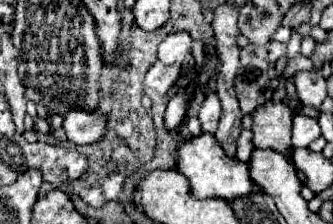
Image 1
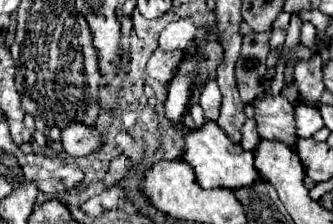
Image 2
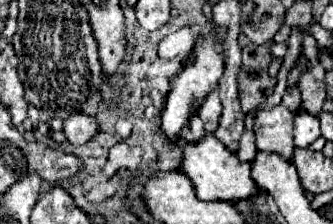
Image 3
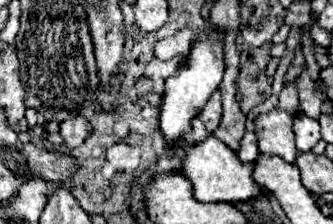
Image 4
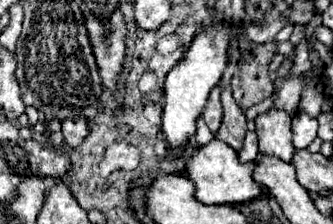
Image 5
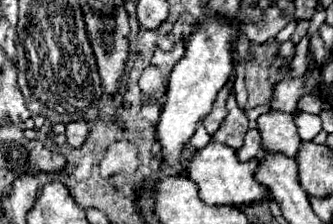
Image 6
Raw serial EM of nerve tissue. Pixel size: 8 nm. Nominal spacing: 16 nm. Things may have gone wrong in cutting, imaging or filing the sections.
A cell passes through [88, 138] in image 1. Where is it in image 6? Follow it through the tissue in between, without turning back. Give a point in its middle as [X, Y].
[76, 130]

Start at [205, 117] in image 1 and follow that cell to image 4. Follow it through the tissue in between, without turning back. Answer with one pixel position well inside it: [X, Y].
[212, 116]

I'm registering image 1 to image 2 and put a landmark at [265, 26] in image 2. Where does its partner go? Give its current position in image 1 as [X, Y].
[264, 39]

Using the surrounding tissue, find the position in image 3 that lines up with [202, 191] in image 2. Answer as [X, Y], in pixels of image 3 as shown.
[199, 202]

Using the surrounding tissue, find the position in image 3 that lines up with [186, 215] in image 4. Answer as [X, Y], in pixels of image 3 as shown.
[190, 213]

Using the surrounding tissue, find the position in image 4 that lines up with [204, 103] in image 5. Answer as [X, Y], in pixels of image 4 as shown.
[205, 104]

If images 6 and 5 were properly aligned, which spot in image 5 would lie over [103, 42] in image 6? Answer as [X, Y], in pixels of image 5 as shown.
[102, 45]

